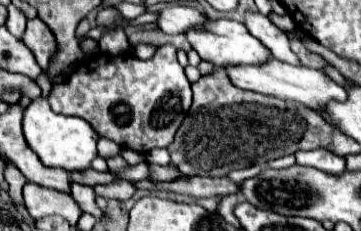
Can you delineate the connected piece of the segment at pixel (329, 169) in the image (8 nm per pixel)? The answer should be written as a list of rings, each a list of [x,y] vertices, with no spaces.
[[[317,148],[317,150],[309,150],[309,152],[297,152],[295,158],[297,158],[297,164],[313,166],[313,168],[319,168],[327,174],[341,174],[345,170],[345,158],[335,156],[325,148]]]

